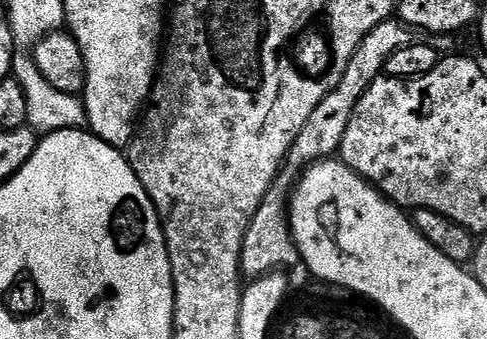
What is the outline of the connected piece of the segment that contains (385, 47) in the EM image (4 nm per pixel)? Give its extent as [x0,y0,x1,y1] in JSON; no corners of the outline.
[241,19,414,279]

